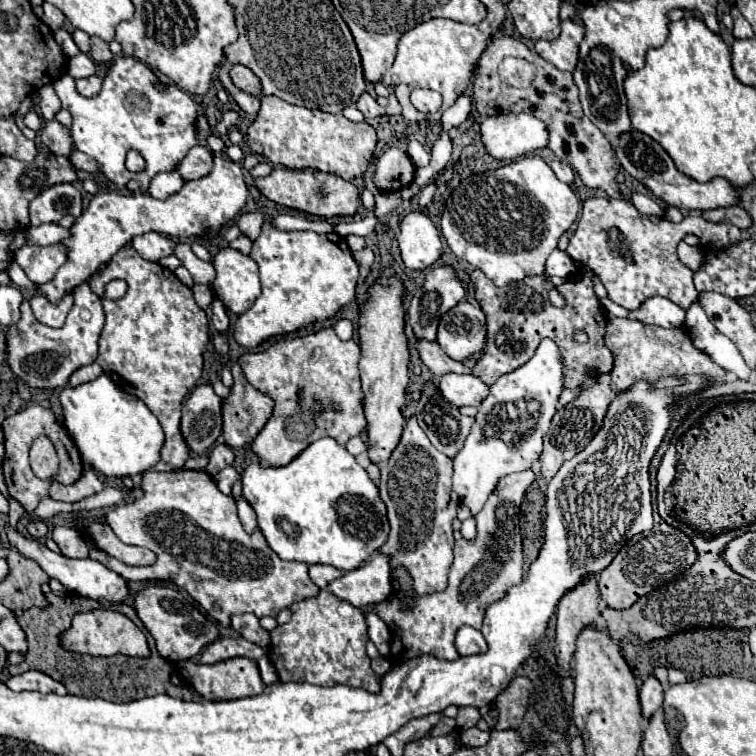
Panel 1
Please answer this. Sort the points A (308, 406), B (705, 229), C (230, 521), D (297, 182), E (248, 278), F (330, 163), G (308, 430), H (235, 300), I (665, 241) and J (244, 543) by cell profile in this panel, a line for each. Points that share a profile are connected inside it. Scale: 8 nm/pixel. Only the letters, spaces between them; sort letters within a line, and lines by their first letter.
A G
B I
C J
D
E H
F

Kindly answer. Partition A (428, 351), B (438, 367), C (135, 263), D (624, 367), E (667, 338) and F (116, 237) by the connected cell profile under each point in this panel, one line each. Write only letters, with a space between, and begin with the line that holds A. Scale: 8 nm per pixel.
A B
C
D E
F

